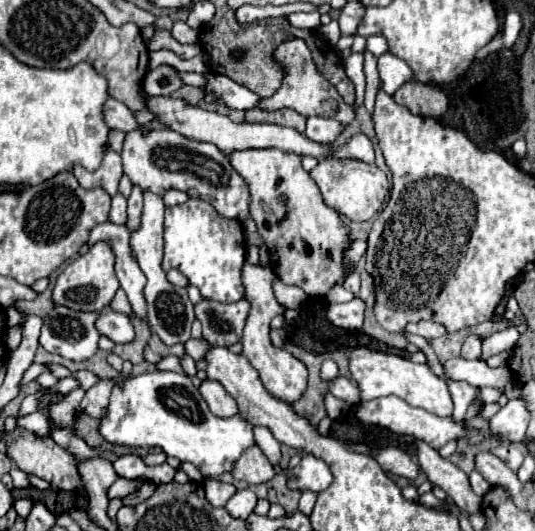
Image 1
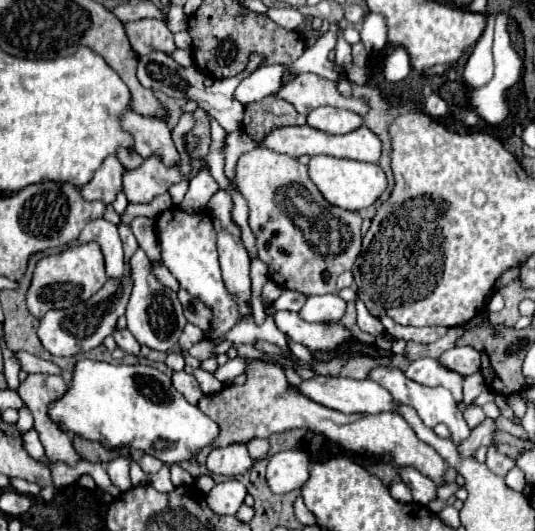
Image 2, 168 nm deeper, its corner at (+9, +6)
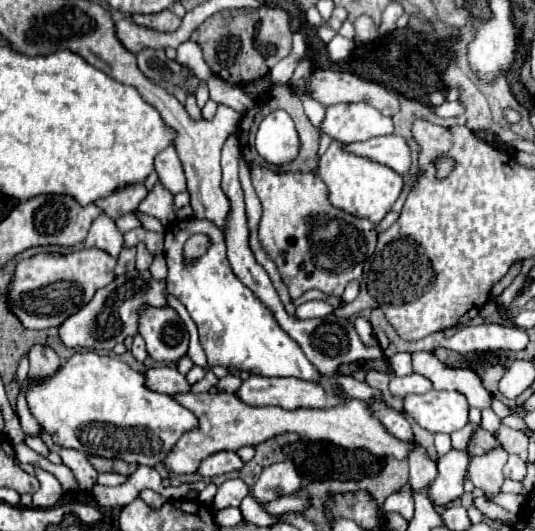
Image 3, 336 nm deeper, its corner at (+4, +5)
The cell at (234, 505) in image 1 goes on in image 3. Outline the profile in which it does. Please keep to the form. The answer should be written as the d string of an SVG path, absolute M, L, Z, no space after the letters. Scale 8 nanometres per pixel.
M225 480L215 494L213 508L223 510L229 506L239 506L247 494L249 494L249 486L243 480Z

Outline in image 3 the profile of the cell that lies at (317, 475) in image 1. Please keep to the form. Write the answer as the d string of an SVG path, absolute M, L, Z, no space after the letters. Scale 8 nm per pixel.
M291 460L271 464L263 470L257 484L253 486L253 496L259 504L275 500L279 496L295 494L303 486L297 466Z

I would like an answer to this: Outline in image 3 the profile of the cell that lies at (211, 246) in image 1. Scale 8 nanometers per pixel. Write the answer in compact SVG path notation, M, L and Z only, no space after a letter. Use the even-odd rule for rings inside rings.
M179 220L165 232L165 258L167 258L167 290L177 296L189 310L199 328L199 342L205 350L209 366L237 366L261 376L295 376L303 380L319 380L317 368L305 358L301 348L279 328L271 312L261 304L249 288L233 274L227 254L225 236L207 220ZM193 232L211 236L213 246L205 256L191 262L183 256L183 246Z

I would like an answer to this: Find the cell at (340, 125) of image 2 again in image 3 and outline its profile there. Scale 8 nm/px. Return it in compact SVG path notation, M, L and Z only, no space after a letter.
M365 102L335 104L327 108L319 130L339 142L363 142L373 136L391 134L393 122Z

